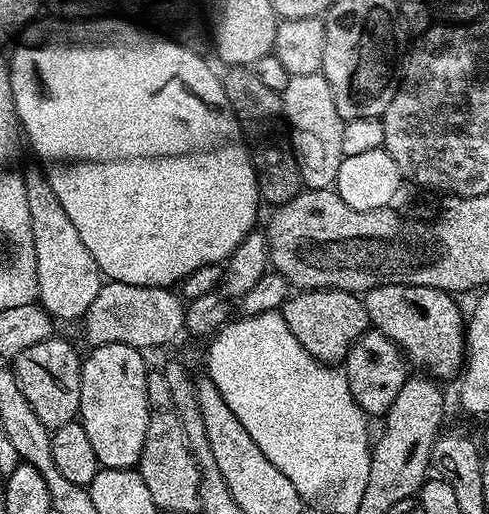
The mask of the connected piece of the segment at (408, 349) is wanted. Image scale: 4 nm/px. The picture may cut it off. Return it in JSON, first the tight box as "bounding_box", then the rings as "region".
{"bounding_box":[362,283,467,380],"region":[[[393,283],[391,286],[377,286],[364,292],[362,303],[367,309],[370,324],[396,343],[410,362],[417,363],[424,374],[438,380],[456,380],[462,374],[467,363],[467,319],[461,316],[461,307],[448,291],[440,291],[434,287],[405,286]]]}

